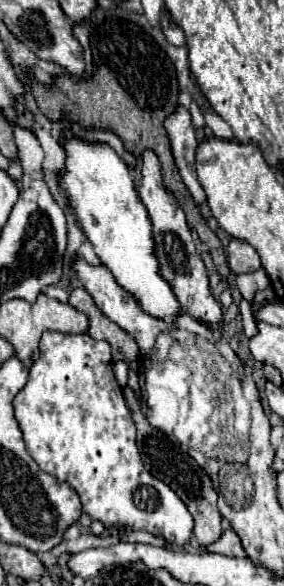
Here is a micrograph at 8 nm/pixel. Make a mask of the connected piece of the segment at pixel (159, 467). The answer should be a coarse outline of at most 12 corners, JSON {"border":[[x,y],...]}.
{"border":[[133,394],[145,468],[185,502],[201,548],[223,536],[207,472],[155,430]]}

